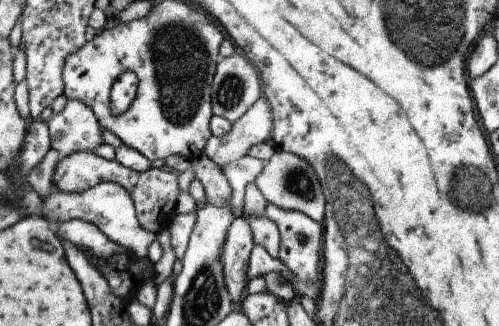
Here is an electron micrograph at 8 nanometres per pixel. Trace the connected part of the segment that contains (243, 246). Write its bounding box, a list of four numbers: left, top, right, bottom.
[220,220,254,308]

